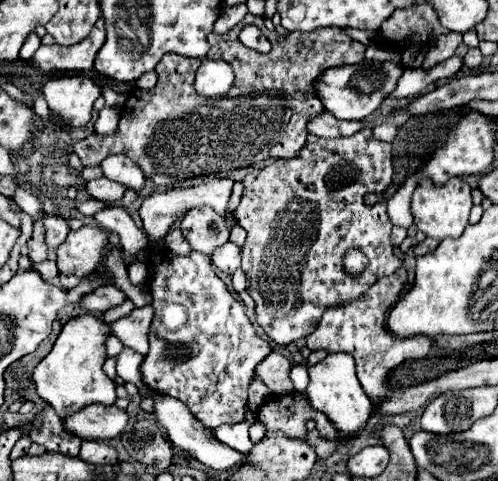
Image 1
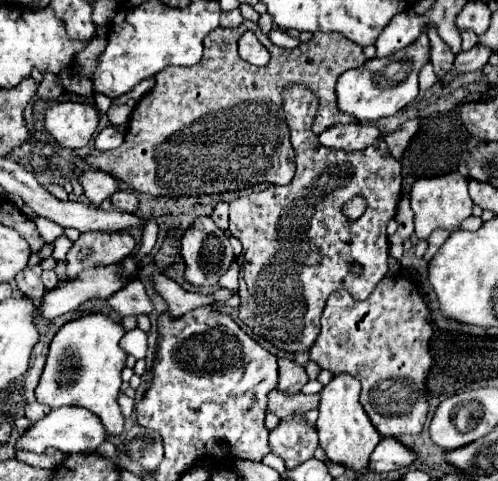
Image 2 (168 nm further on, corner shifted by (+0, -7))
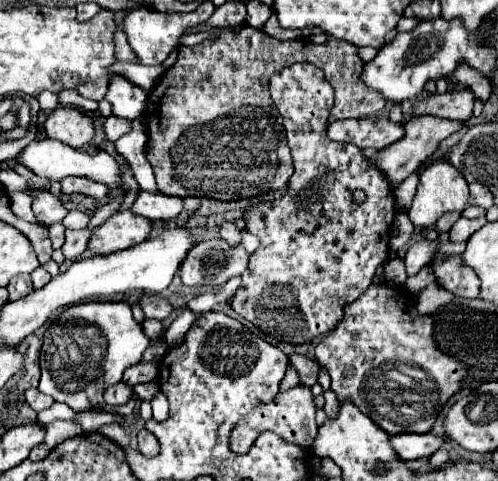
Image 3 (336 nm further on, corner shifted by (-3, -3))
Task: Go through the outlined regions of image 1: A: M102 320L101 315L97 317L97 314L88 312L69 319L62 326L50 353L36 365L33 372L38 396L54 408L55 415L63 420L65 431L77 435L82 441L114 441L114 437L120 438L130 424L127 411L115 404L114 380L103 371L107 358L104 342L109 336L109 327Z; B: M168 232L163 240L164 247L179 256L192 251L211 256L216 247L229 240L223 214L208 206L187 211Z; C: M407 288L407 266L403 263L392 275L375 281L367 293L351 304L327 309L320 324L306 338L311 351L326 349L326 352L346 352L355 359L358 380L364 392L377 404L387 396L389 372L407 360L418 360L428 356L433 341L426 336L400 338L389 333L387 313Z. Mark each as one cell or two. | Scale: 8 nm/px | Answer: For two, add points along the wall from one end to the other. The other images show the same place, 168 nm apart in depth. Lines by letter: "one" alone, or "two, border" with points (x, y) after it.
A: two, border (114, 404), (89, 404), (63, 420)
B: two, border (177, 224), (182, 236), (193, 250)
C: one

